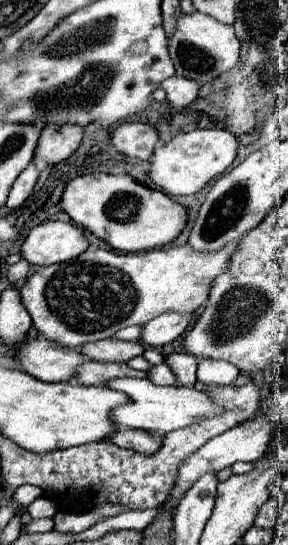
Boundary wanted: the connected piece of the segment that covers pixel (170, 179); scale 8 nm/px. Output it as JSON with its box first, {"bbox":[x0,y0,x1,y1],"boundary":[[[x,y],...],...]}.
{"bbox":[149,128,237,196],"boundary":[[[219,128],[211,130],[193,130],[193,132],[181,132],[165,146],[157,146],[151,156],[151,170],[149,178],[155,186],[165,190],[169,196],[183,196],[183,194],[195,194],[203,190],[211,180],[215,180],[219,174],[223,174],[237,156],[237,138]]]}

